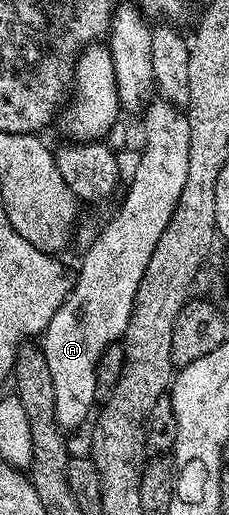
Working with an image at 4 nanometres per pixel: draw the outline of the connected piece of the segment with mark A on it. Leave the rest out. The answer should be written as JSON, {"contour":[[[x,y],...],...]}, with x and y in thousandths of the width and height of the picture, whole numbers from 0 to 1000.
{"contour":[[[668,192],[646,198],[629,227],[633,291],[581,328],[581,353],[546,375],[546,392],[463,433],[459,447],[393,472],[354,524],[328,530],[319,561],[275,596],[240,604],[188,649],[197,664],[170,670],[236,744],[240,806],[284,837],[345,831],[410,800],[424,709],[463,678],[546,652],[624,526],[659,511],[659,487],[677,487],[694,456],[729,449],[782,379],[799,379],[799,355],[817,355],[821,225],[738,196]]]}

